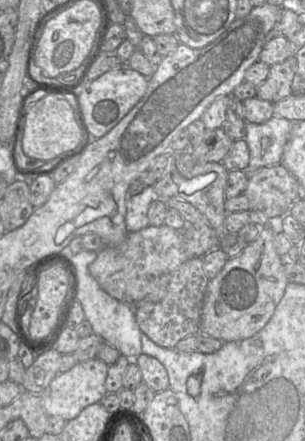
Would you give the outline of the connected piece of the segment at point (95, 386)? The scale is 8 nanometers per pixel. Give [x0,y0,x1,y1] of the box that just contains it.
[42,358,109,421]

